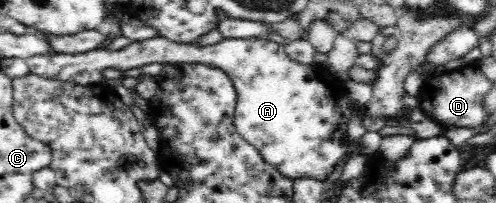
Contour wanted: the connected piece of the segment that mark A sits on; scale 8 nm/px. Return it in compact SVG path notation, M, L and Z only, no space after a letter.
M164 36L154 37L154 39L144 39L144 41L132 41L129 46L122 48L121 50L108 50L107 48L98 48L94 51L86 51L86 53L78 54L58 54L58 53L48 53L48 55L32 55L32 57L26 58L26 63L29 67L29 72L39 75L40 77L46 77L54 80L72 82L74 84L80 85L90 85L103 82L100 77L100 71L102 69L114 68L118 70L134 69L134 67L142 67L143 65L148 65L148 63L162 63L162 64L178 64L178 63L203 63L204 65L209 65L210 67L217 67L221 69L230 79L233 81L234 87L236 88L238 97L237 104L235 107L235 116L233 117L234 125L236 126L237 133L241 135L244 141L248 141L250 145L256 147L258 152L262 154L262 158L268 162L268 164L274 166L274 168L280 171L282 176L286 176L294 181L300 176L312 176L320 181L326 181L328 176L332 173L334 166L340 159L345 159L345 162L352 156L361 154L357 146L363 146L362 143L359 145L359 141L349 142L347 139L346 125L348 125L348 120L352 117L354 113L354 103L347 95L347 89L343 85L343 81L340 77L337 77L327 66L320 66L318 64L302 65L297 61L292 61L288 57L288 54L283 48L283 44L278 44L266 40L265 38L254 38L246 37L242 39L223 39L214 45L207 45L204 47L196 47L195 45L178 43L166 39Z

